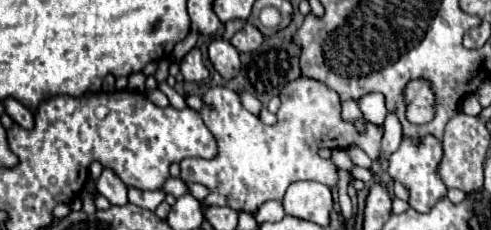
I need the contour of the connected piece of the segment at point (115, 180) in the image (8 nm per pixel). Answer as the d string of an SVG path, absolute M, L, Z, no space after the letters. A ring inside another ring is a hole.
M104 167L102 175L96 179L96 189L100 195L104 195L112 205L126 205L128 197L126 197L126 185L122 183L122 179L110 169Z

